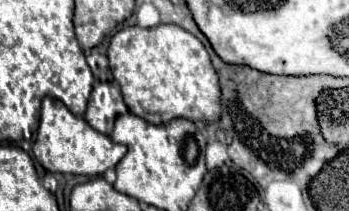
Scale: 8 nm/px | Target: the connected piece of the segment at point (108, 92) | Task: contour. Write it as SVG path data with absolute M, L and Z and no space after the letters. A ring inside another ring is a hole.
M97 81L93 85L93 93L91 93L83 119L87 119L87 123L91 123L91 127L95 127L95 131L99 131L103 135L111 135L113 123L115 123L117 115L121 115L121 113L127 113L127 107L123 103L117 83Z

